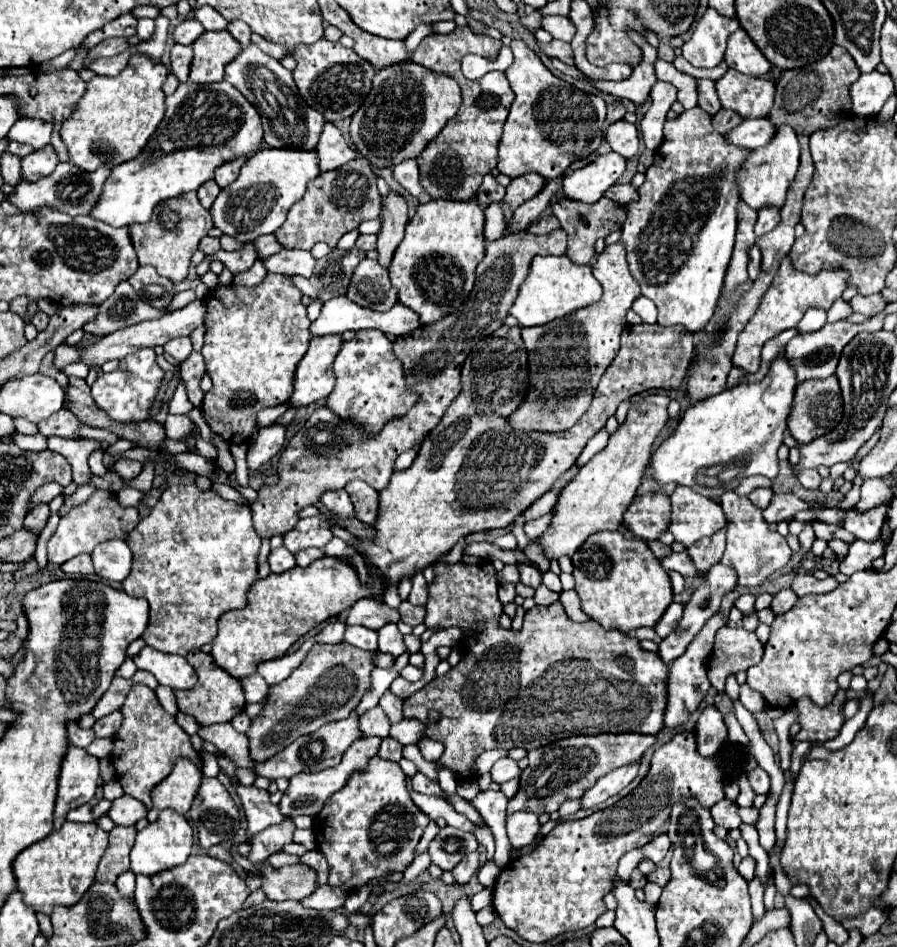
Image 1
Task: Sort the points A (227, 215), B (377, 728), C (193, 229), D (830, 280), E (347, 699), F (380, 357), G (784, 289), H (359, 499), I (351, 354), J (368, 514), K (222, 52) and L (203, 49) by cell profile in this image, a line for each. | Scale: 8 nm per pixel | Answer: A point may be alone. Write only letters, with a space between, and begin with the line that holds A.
A
B
C
D G
E
F I
H J
K L

